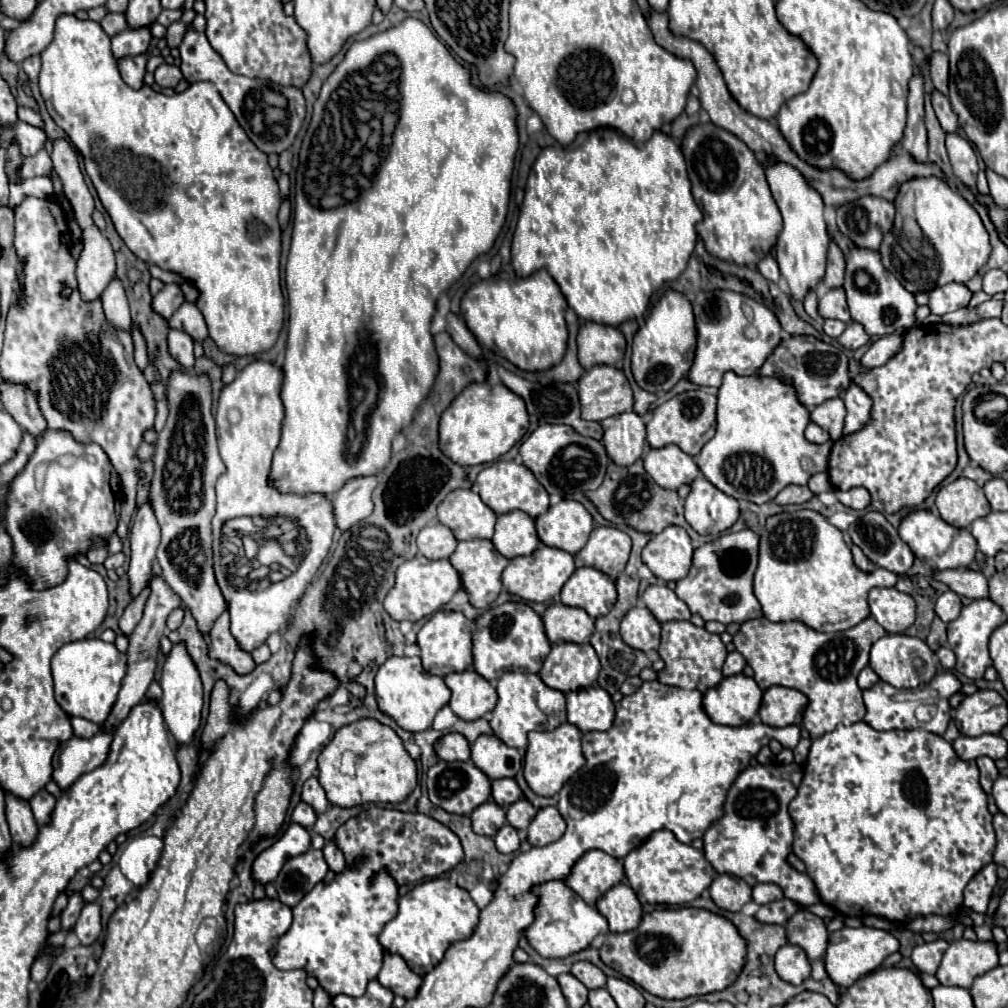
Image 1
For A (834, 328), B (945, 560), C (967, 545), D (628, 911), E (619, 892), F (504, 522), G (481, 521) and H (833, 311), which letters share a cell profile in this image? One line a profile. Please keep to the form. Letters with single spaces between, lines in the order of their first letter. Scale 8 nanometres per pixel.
A
B C
D E
F
G
H

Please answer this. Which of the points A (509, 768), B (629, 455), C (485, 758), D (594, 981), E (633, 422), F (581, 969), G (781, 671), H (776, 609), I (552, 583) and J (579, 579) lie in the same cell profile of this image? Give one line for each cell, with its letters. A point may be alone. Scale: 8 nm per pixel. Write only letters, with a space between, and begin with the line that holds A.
A C
B E
D F
G
H
I
J

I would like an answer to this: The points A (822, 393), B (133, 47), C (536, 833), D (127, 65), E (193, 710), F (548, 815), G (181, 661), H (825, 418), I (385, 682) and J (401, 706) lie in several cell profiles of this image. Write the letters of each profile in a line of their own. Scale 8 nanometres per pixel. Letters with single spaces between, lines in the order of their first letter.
A
B
C F
D
E G
H
I J

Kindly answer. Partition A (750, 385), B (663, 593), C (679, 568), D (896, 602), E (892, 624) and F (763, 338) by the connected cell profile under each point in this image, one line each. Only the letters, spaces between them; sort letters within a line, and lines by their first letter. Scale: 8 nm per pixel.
A
B
C
D E
F

